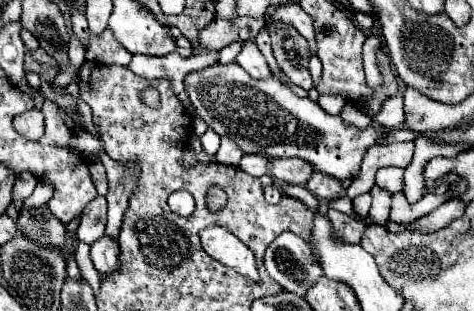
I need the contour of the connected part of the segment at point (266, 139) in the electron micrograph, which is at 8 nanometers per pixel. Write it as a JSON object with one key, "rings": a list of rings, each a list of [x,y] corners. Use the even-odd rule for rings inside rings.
{"rings":[[[235,61],[191,71],[185,77],[185,91],[189,93],[189,99],[195,101],[197,115],[221,137],[233,139],[245,153],[299,157],[317,171],[341,181],[359,173],[365,151],[387,133],[385,127],[375,129],[375,125],[367,125],[365,129],[359,129],[345,123],[341,117],[325,113],[319,103],[297,97],[277,77],[253,79]]]}

